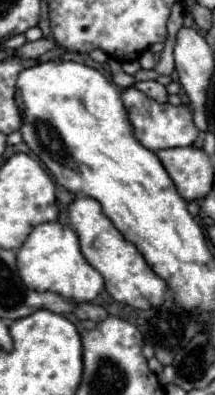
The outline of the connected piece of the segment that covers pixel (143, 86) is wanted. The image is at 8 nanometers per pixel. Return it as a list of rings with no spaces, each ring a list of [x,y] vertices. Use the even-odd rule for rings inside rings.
[[[137,81],[133,87],[137,87],[139,91],[143,91],[143,93],[147,93],[151,99],[155,99],[155,101],[167,101],[167,91],[165,91],[165,87],[161,85],[161,83],[157,83],[157,81]]]

